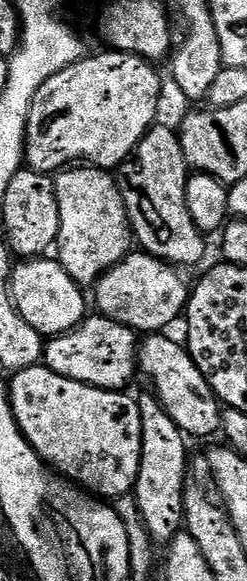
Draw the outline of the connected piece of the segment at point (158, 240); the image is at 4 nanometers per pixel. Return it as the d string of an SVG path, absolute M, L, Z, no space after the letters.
M155 125L138 142L132 158L116 171L116 182L126 206L130 230L143 252L179 268L190 267L206 255L203 232L192 221L186 200L188 168L178 131Z

